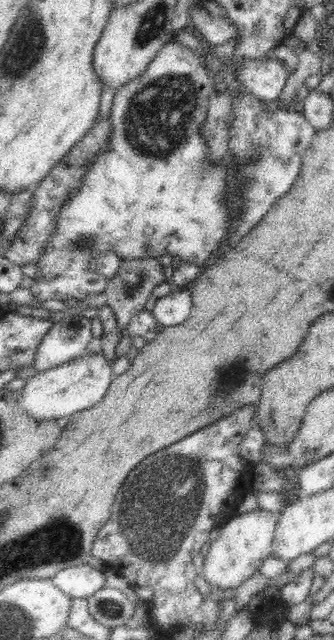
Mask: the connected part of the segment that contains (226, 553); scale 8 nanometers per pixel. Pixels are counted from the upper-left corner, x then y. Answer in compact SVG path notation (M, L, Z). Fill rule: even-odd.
M259 506L244 514L235 513L221 524L221 533L204 560L199 560L201 576L206 578L213 589L236 589L242 581L259 571L263 561L272 554L271 543L274 537L278 514Z

